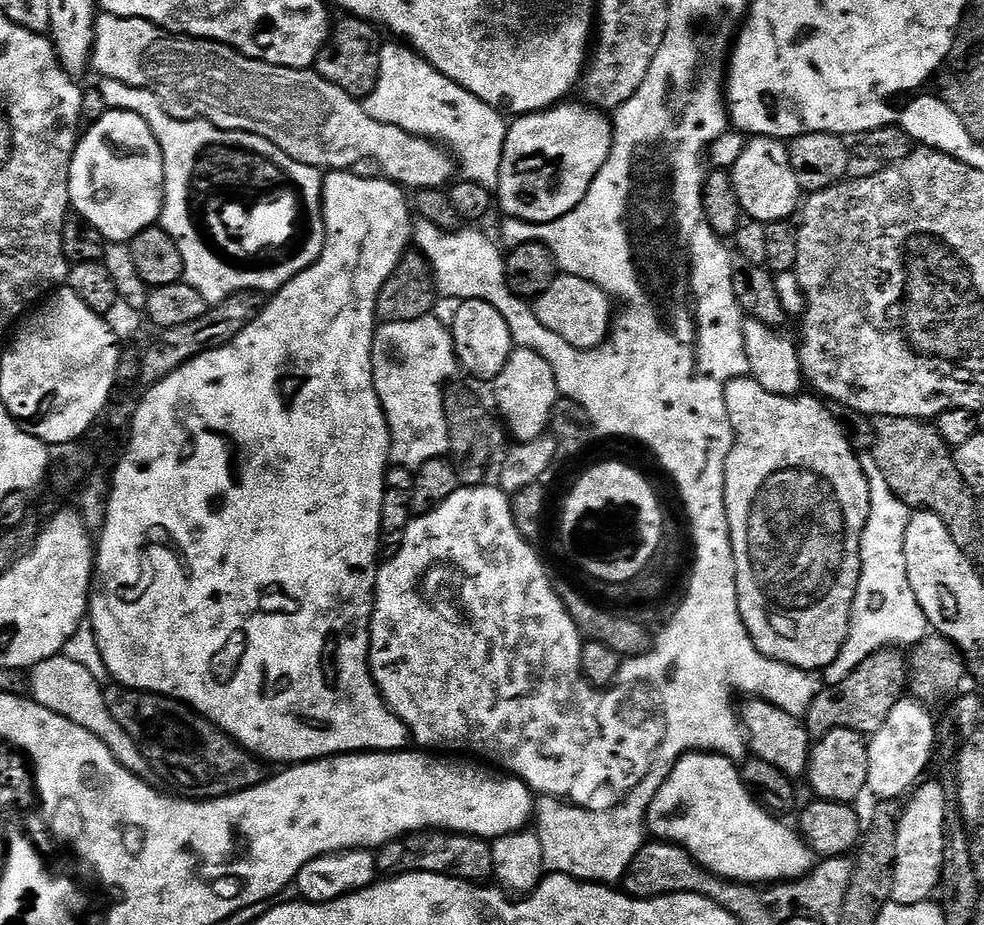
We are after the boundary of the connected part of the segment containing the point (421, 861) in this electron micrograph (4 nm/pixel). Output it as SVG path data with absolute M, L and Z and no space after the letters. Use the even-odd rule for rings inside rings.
M425 830L409 832L379 849L376 852L376 870L388 878L411 872L433 872L439 876L453 876L455 880L488 882L493 879L496 865L491 843L481 840L479 836L465 836L463 832L447 830Z

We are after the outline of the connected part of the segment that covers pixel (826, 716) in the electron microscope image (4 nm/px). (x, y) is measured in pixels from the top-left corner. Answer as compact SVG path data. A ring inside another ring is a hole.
M899 647L881 648L880 651L866 658L848 678L838 685L825 686L810 702L810 710L806 717L808 735L819 738L830 734L835 728L845 728L871 734L879 730L882 722L886 722L886 714L894 710L894 706L905 695L909 687L908 662Z

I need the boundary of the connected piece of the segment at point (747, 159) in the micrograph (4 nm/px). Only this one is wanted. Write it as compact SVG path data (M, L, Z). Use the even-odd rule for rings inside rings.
M752 136L730 171L734 194L738 194L741 213L747 219L766 225L779 220L792 220L797 215L802 204L802 189L798 177L794 175L794 166L790 166L785 141L769 136Z

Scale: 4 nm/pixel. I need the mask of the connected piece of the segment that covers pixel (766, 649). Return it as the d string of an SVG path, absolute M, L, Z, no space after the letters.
M751 375L738 376L726 386L726 410L730 414L732 432L736 437L730 454L726 458L724 501L736 567L738 610L742 614L742 622L750 638L766 658L789 664L802 672L820 672L838 658L847 640L847 632L850 630L852 603L860 581L860 535L864 533L870 514L870 486L866 482L866 474L860 465L860 456L850 446L840 423L832 417L831 407L815 395L812 395L813 397L804 395L770 394L770 390L758 386L758 382L753 380Z

